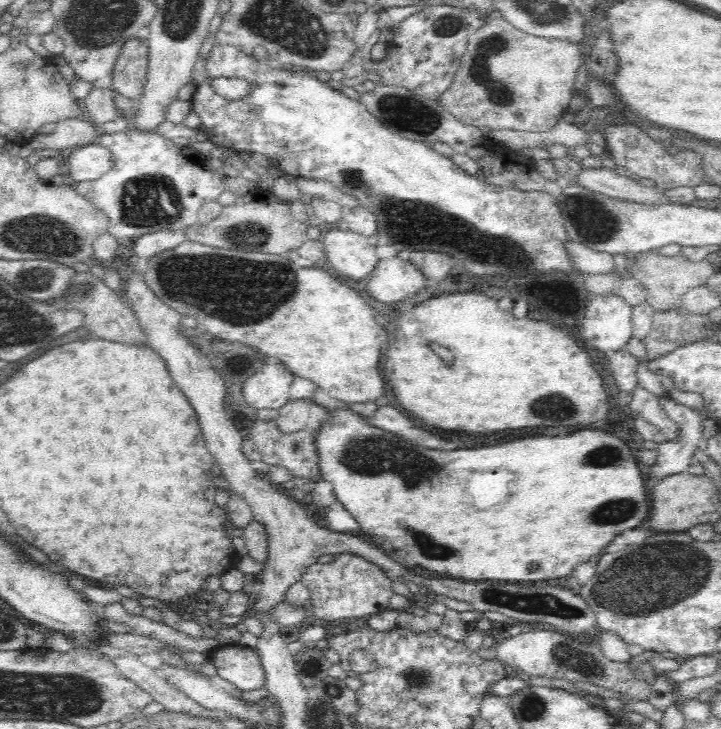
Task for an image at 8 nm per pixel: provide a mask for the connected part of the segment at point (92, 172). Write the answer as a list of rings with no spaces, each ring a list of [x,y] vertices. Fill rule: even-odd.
[[[94,142],[76,147],[68,152],[64,161],[70,167],[69,182],[94,182],[112,168],[113,158],[110,150]]]

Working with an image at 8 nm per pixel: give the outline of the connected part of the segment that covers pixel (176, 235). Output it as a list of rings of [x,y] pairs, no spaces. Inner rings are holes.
[[[170,230],[152,232],[138,238],[133,253],[136,254],[137,258],[142,258],[142,260],[149,262],[150,259],[163,252],[176,249],[177,246],[180,246],[185,241],[185,232],[182,230],[174,232]]]

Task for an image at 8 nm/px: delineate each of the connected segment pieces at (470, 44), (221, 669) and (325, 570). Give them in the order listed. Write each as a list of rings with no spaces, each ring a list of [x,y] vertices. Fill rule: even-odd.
[[[495,10],[485,18],[480,28],[471,31],[456,74],[436,101],[461,123],[479,129],[549,132],[569,112],[575,90],[574,78],[582,66],[582,53],[592,41],[589,35],[582,43],[573,43],[565,38],[534,36],[514,28]]]
[[[237,645],[223,646],[211,652],[209,663],[214,665],[219,678],[230,682],[239,692],[259,690],[265,686],[265,675],[256,650]]]
[[[340,552],[326,563],[308,566],[299,580],[310,591],[309,612],[318,620],[337,622],[344,618],[364,618],[390,610],[393,580],[374,563],[357,554]]]

